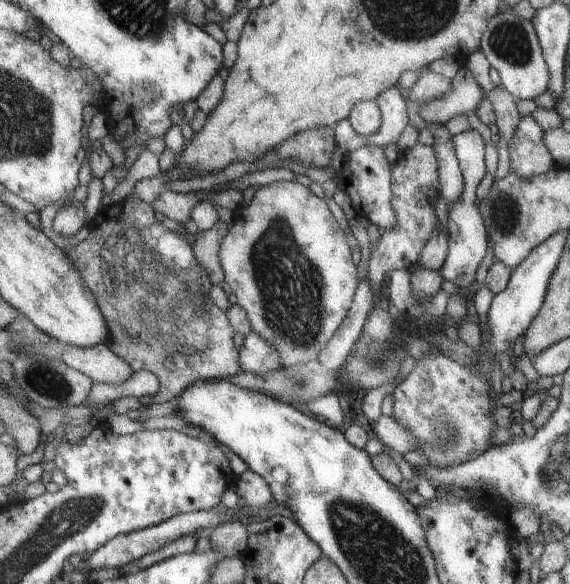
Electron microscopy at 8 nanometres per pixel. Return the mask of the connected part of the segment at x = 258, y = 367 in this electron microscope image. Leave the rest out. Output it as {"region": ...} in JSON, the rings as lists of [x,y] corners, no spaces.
{"region":[[[254,331],[244,338],[240,349],[240,364],[242,372],[267,374],[282,365],[278,350]]]}

